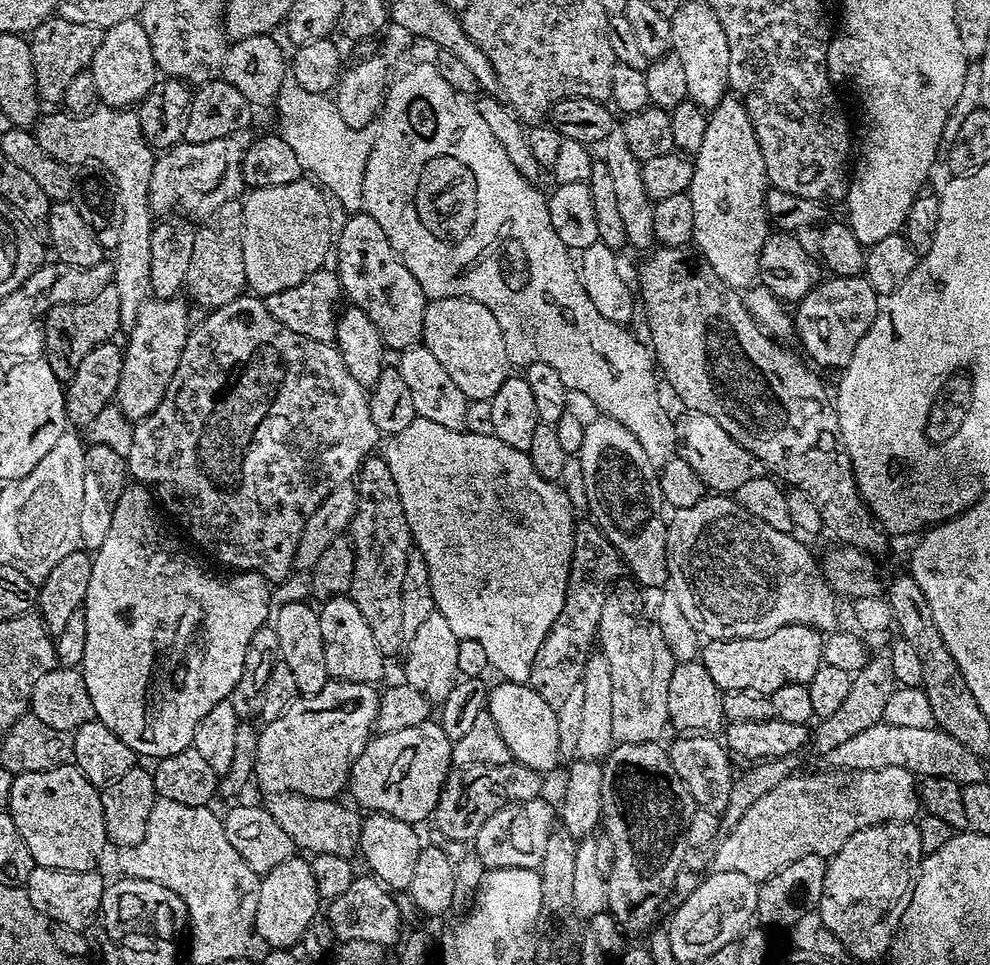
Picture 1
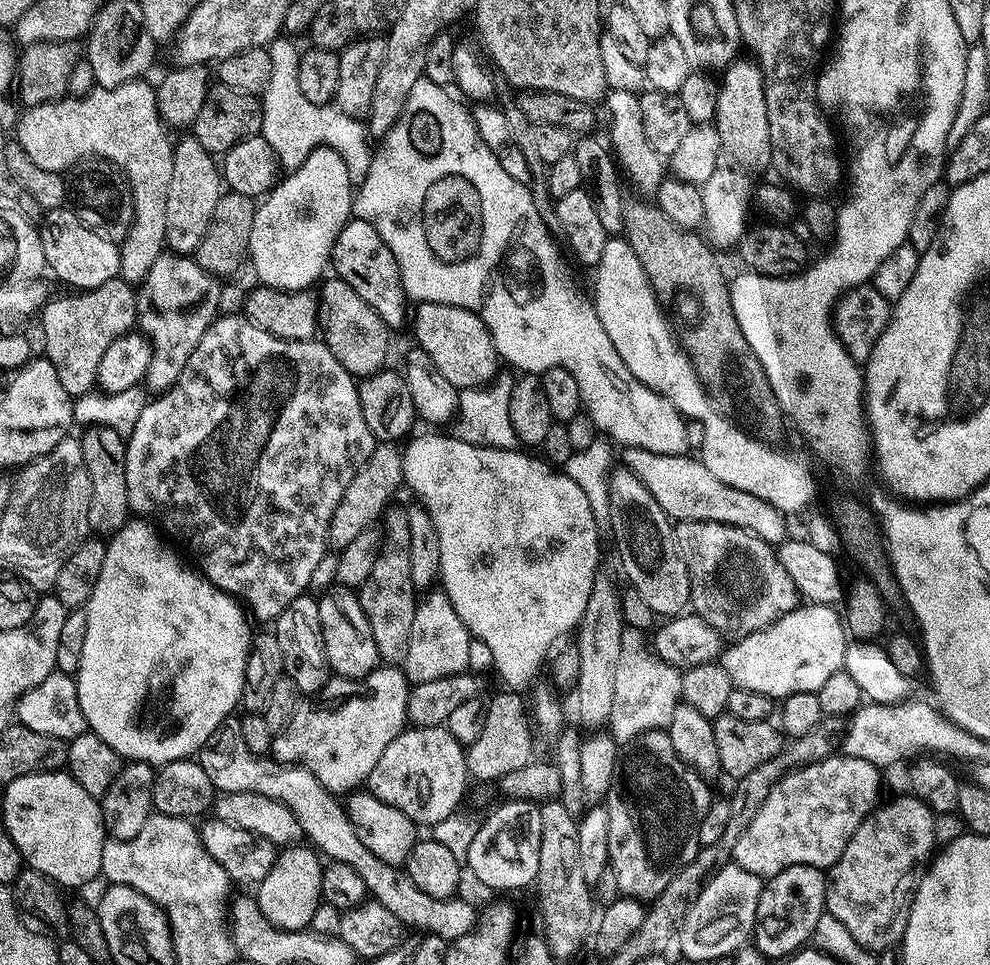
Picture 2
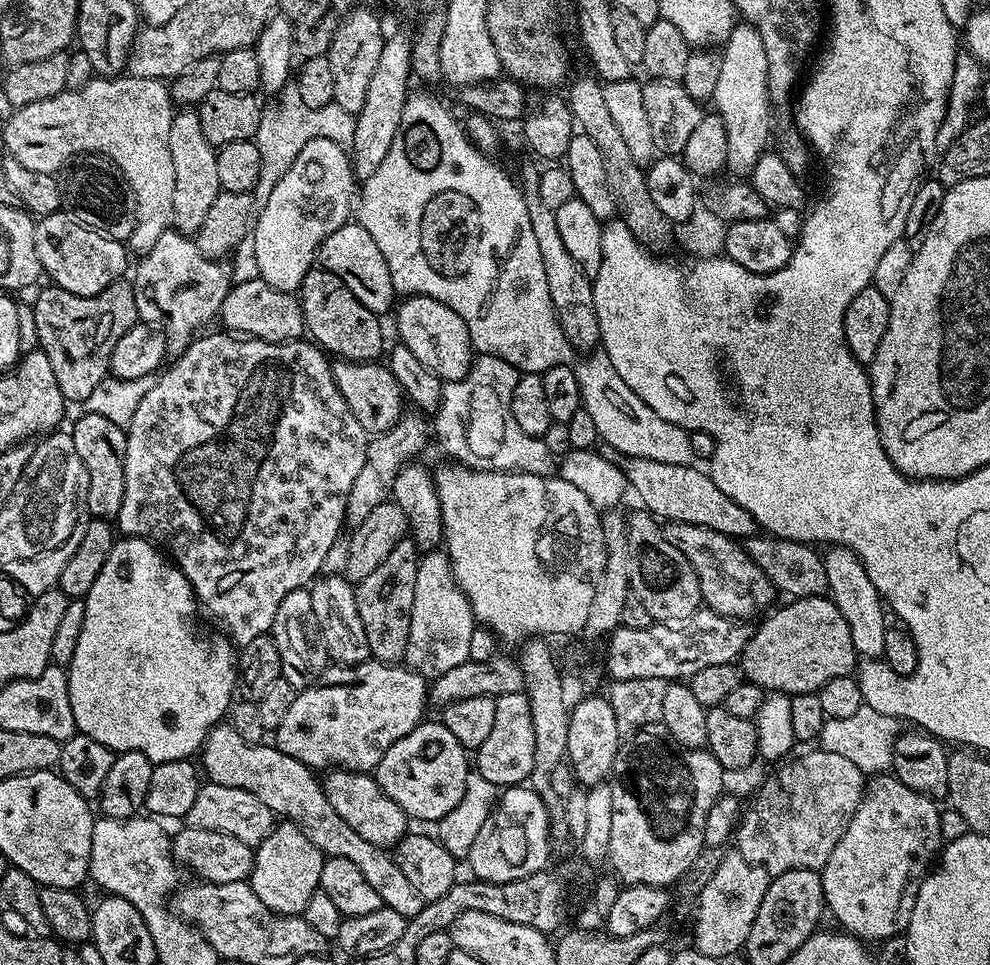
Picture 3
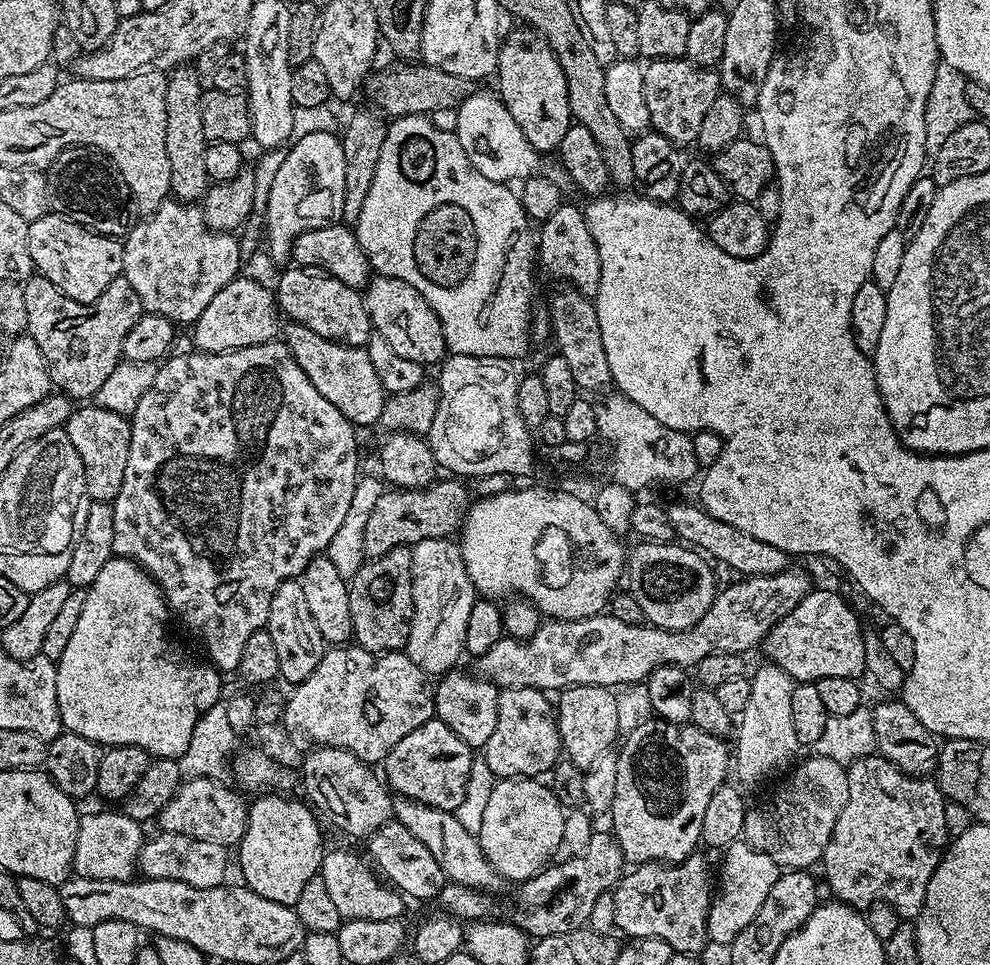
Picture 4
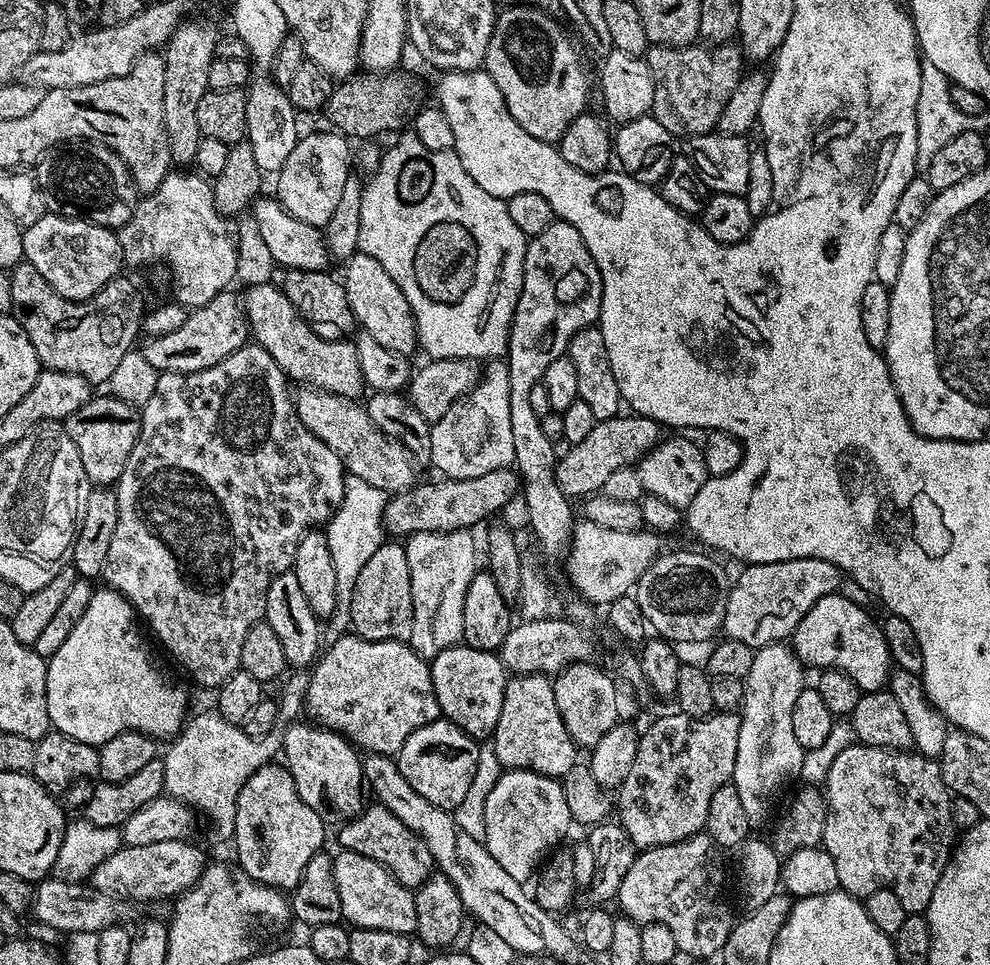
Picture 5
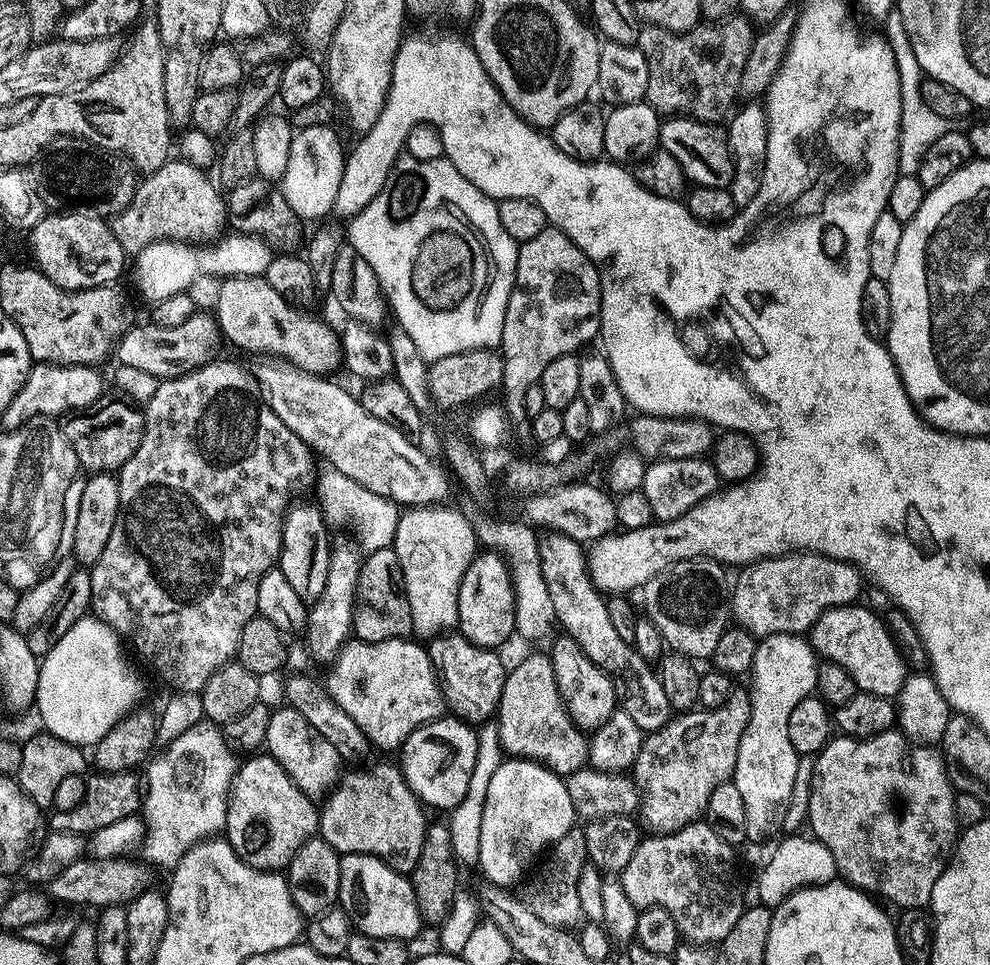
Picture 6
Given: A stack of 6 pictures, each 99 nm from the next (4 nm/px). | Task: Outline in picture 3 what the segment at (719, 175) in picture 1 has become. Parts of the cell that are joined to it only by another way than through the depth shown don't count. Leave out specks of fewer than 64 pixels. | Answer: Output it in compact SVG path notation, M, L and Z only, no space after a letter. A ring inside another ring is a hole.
M740 22L724 41L720 57L722 70L718 77L718 86L714 86L711 103L716 104L715 115L722 118L726 130L727 171L733 177L744 178L751 173L758 158L769 147L768 131L772 128L774 112L768 99L766 49L762 46L758 30L747 22Z

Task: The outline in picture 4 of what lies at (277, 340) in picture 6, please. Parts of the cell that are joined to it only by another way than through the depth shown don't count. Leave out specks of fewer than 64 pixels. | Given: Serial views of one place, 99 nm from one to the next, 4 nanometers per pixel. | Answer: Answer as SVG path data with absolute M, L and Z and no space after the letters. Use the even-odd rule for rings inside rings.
M295 322L289 323L287 328L288 349L291 350L298 366L302 366L302 374L306 374L306 378L310 378L310 382L314 382L318 394L322 394L322 398L334 402L334 406L338 406L338 410L342 410L342 414L352 425L375 425L383 412L386 393L382 381L370 363L367 347L355 348L345 344L335 344L333 340L322 338L322 334L314 334L314 330Z

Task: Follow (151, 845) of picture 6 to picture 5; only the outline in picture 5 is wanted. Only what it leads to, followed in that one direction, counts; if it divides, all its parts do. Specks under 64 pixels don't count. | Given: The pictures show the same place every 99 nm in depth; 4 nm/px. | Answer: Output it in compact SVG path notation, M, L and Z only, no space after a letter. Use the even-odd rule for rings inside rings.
M293 669L285 677L282 696L279 696L277 701L275 728L258 741L246 734L243 727L228 722L214 708L196 716L194 714L185 723L180 735L169 743L170 748L166 754L163 753L165 793L194 807L198 812L205 812L217 836L226 841L231 839L237 794L241 792L251 774L281 755L285 730L303 715L311 677L309 669Z

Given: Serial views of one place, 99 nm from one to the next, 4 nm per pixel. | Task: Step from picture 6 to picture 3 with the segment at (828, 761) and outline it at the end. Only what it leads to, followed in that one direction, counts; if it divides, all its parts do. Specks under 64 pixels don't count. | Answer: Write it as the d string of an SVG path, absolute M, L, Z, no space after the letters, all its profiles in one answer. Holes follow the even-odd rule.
M876 774L867 781L864 797L860 799L854 818L846 826L842 838L838 838L834 854L830 854L820 872L827 911L832 911L833 918L840 923L837 925L843 931L861 942L883 942L891 936L907 933L918 890L942 848L938 830L941 809L936 808L936 804L933 797L910 790L910 786L906 786L895 775Z

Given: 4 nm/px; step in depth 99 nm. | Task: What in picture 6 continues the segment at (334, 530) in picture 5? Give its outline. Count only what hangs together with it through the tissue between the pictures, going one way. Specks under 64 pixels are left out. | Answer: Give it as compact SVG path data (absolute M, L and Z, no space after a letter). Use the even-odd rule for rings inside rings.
M329 467L317 477L316 491L322 500L320 509L324 513L324 521L331 529L344 528L352 530L358 545L362 546L365 553L391 547L396 536L397 522L399 520L399 505L382 495L370 492L338 471Z

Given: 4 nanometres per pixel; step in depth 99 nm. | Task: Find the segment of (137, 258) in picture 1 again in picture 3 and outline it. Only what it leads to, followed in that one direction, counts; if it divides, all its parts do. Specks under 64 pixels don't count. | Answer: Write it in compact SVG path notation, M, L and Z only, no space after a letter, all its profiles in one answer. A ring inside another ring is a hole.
M121 74L111 78L94 78L86 86L81 88L69 88L63 92L59 92L57 96L46 98L42 102L30 102L30 106L22 106L15 109L7 120L3 121L4 128L4 152L9 156L13 156L22 162L22 166L28 167L30 170L38 170L39 172L59 173L60 168L71 160L73 156L78 156L82 152L95 152L98 156L104 156L115 164L119 172L124 176L124 180L130 186L132 191L132 200L136 203L136 217L134 218L134 230L129 234L126 247L129 253L143 254L150 250L150 246L154 246L154 242L158 242L158 238L166 231L169 231L172 223L172 210L174 208L174 162L170 159L170 122L174 115L174 103L169 92L169 85L163 80L155 80L154 78L146 78L145 76L133 76L131 74Z

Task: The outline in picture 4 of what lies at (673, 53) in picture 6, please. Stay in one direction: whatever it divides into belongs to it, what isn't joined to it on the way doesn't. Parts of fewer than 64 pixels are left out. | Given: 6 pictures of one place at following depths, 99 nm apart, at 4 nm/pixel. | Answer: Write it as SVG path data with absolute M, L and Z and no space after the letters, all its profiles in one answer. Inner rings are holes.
M681 58L679 60L650 60L643 65L644 70L644 81L646 89L646 106L650 109L650 122L652 123L652 128L664 135L671 144L676 145L677 148L684 150L687 149L687 144L690 146L696 144L696 139L698 138L698 130L702 127L702 122L706 119L706 114L710 111L710 106L714 106L714 102L720 95L722 95L722 85L720 82L719 71L710 68L699 68L696 64L691 64L687 58Z

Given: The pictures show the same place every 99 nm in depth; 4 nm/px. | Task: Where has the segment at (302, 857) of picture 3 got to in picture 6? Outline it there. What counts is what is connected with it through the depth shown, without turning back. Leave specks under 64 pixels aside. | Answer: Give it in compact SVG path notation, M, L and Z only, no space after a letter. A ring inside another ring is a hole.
M256 754L246 760L237 767L232 780L226 839L242 862L259 872L279 873L287 869L302 845L317 835L320 814L317 805L312 805L313 797L294 786L290 774L274 757Z

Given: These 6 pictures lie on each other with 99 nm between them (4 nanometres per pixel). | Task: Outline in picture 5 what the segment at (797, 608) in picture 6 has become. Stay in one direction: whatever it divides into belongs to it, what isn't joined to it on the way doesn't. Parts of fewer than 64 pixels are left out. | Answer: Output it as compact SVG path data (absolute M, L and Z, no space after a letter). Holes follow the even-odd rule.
M794 558L769 564L750 564L743 570L745 572L737 580L735 577L731 581L722 632L727 639L746 642L746 646L754 650L764 648L767 644L787 641L798 622L802 622L804 615L814 606L814 602L818 602L818 598L833 595L842 581L840 569L822 558Z

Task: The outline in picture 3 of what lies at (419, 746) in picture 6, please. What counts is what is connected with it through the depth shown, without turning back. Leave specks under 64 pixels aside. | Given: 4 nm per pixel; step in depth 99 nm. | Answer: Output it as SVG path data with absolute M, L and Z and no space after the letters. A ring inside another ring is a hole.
M443 722L428 723L420 723L406 734L406 738L394 742L394 746L382 754L374 775L378 786L382 786L385 794L394 798L394 802L398 802L398 806L402 806L413 821L435 822L450 814L450 810L454 810L462 799L470 771L470 756L458 738L446 730Z

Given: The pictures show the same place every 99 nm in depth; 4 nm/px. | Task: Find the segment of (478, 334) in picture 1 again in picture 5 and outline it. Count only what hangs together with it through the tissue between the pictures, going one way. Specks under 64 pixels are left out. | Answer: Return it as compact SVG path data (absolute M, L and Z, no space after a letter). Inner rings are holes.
M357 252L346 263L346 276L342 278L346 290L347 301L350 303L351 312L354 314L359 327L366 333L373 335L386 350L394 350L395 353L411 355L412 350L418 346L416 335L416 320L413 318L412 306L407 302L401 288L390 274L386 273L382 264L376 258L372 258L361 252Z

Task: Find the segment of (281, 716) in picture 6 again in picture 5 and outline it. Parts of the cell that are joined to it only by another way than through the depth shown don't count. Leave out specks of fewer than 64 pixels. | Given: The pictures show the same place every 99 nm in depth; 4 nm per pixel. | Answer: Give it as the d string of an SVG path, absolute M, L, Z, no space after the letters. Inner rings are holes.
M295 722L285 730L282 760L294 778L296 793L317 810L323 809L324 796L340 818L351 818L365 807L364 765L357 749L338 732L315 723Z

